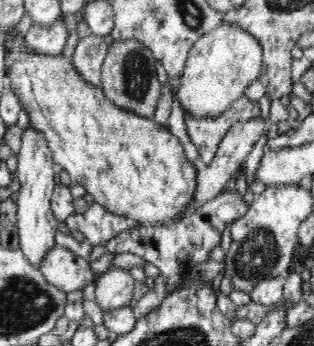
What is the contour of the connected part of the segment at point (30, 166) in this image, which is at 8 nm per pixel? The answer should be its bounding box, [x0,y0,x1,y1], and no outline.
[16,123,58,268]

